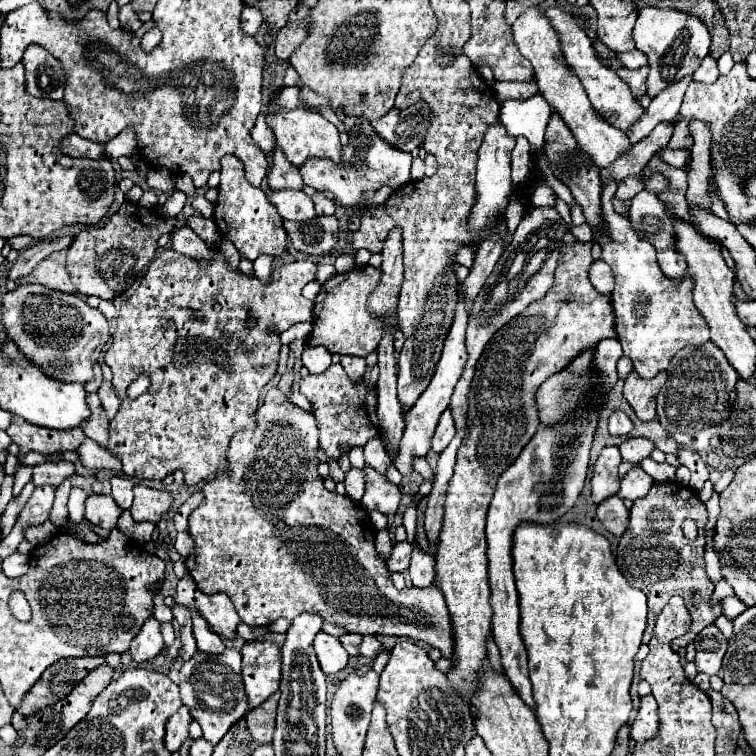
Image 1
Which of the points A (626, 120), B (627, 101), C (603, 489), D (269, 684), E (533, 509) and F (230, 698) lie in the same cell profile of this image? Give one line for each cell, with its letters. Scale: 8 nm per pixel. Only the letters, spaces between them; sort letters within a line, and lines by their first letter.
A B
C
D
E
F

